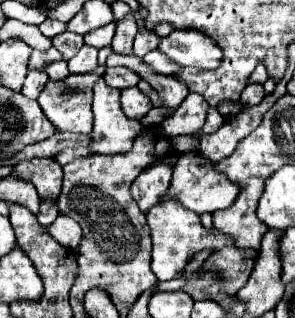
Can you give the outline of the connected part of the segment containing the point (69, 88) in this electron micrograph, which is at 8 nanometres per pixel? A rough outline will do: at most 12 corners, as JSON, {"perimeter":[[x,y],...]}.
{"perimeter":[[96,73],[48,81],[40,107],[58,131],[90,133]]}

